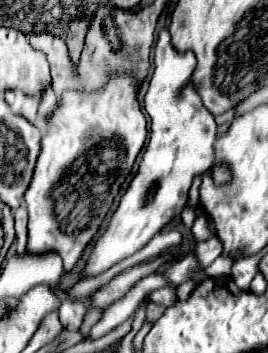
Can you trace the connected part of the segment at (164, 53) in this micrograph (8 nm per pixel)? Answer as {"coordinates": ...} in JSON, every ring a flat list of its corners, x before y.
{"coordinates":[[160,30,156,38,156,46,152,52,154,58,154,74,144,96,146,112,152,120,150,124,150,140,146,152,142,156,138,174,130,182,128,190,120,198,120,204,108,224,108,228,92,242,92,252,84,266,84,278,98,276,110,270,114,264,126,260,140,248,144,248,154,234,162,230,174,216,182,212,182,206,188,200,188,190,196,176,200,176,206,168,210,168,214,160,212,144,216,140,216,124,212,114,202,106,200,96,188,84,196,58,192,52,176,54,170,46,168,30]]}

